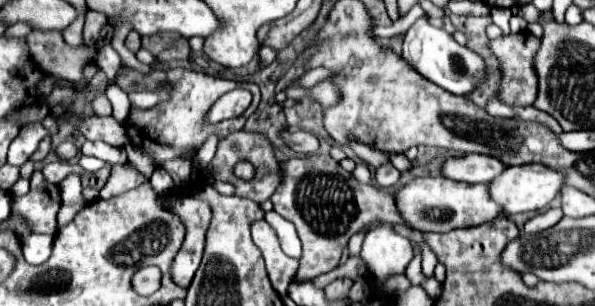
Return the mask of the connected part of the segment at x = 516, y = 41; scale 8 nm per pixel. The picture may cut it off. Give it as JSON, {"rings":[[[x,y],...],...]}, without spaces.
{"rings":[[[526,31],[524,33],[518,33],[518,35],[502,35],[494,41],[488,41],[488,49],[492,51],[492,55],[498,59],[500,63],[500,89],[498,89],[498,97],[500,101],[504,101],[506,105],[510,107],[526,107],[526,105],[532,105],[534,99],[536,99],[536,91],[538,91],[538,85],[536,85],[536,73],[532,69],[532,59],[536,55],[540,47],[540,39],[528,35]]]}

